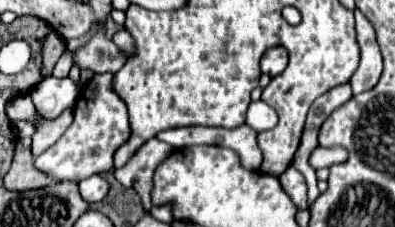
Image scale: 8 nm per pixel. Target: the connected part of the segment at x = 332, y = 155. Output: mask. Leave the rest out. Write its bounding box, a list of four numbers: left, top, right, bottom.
[309,148,347,170]

